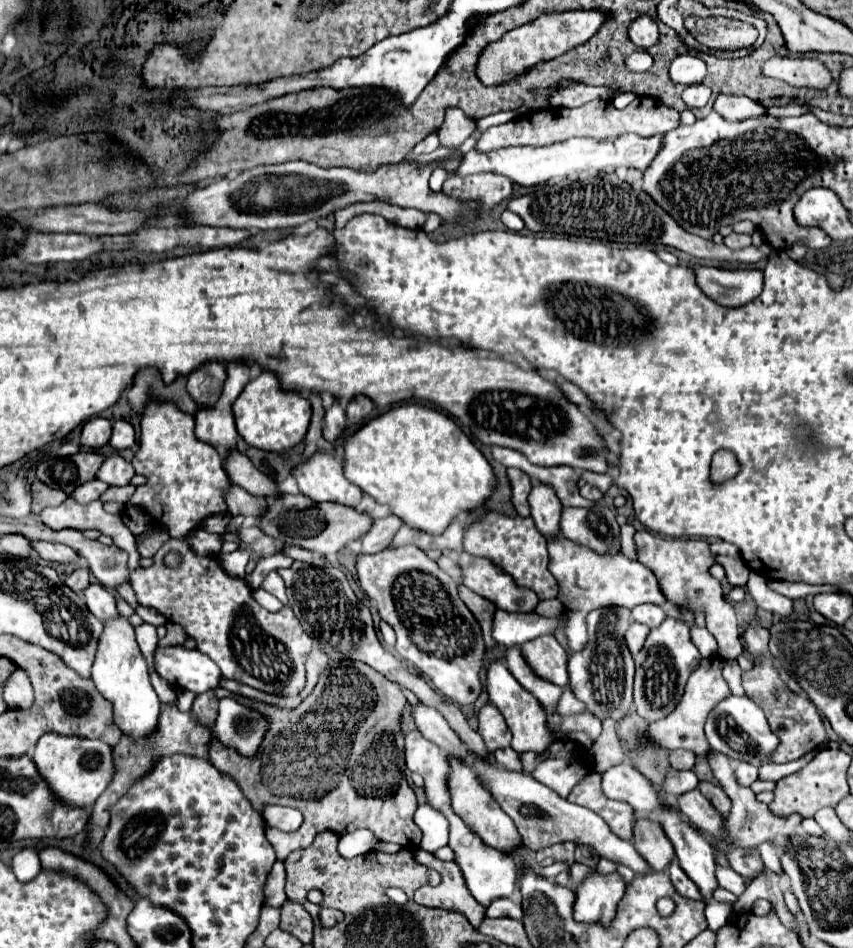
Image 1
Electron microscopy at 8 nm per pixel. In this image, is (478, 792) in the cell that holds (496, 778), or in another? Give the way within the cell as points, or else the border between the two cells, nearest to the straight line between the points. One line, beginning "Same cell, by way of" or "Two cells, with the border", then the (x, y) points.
Two cells, with the border (469, 763), (471, 768), (480, 776), (480, 779), (488, 785), (491, 794), (496, 798), (497, 804), (501, 806), (505, 814), (511, 817), (518, 831)

